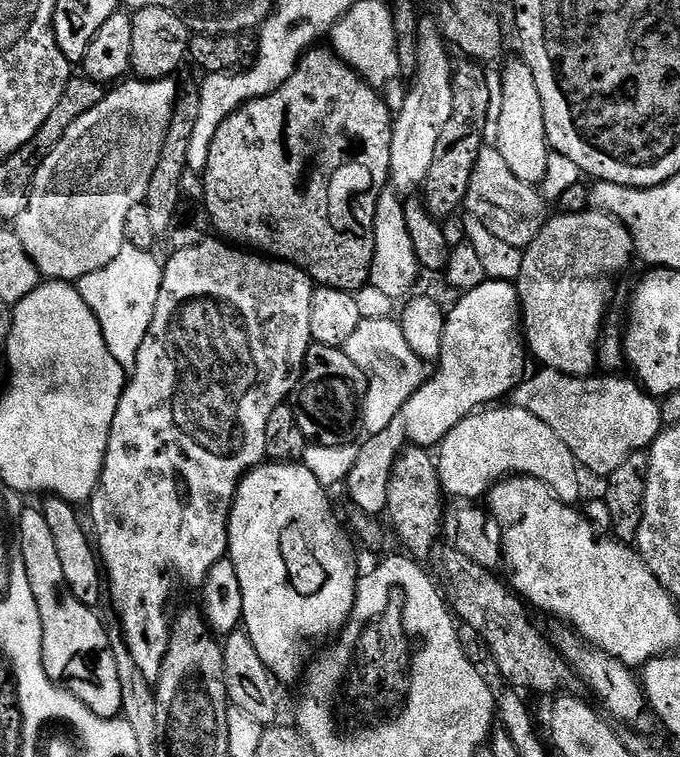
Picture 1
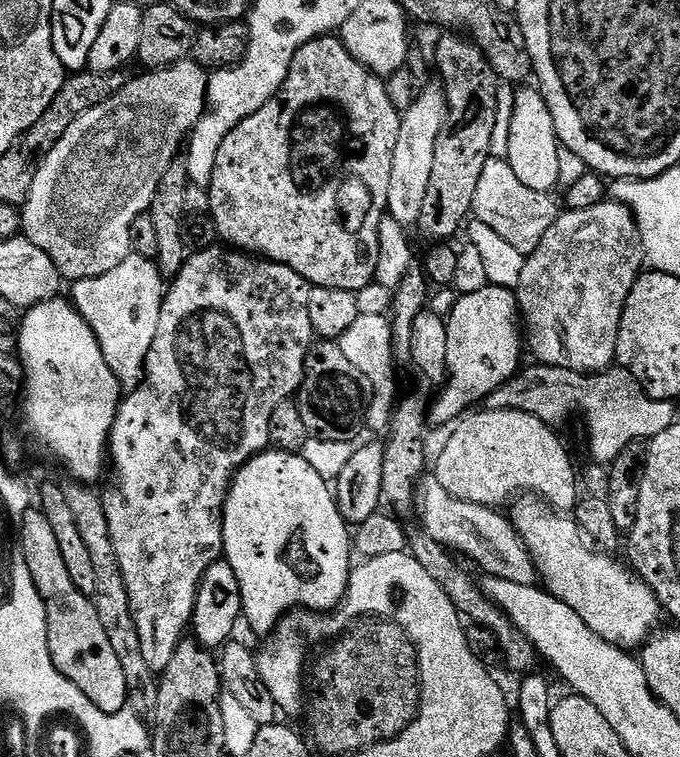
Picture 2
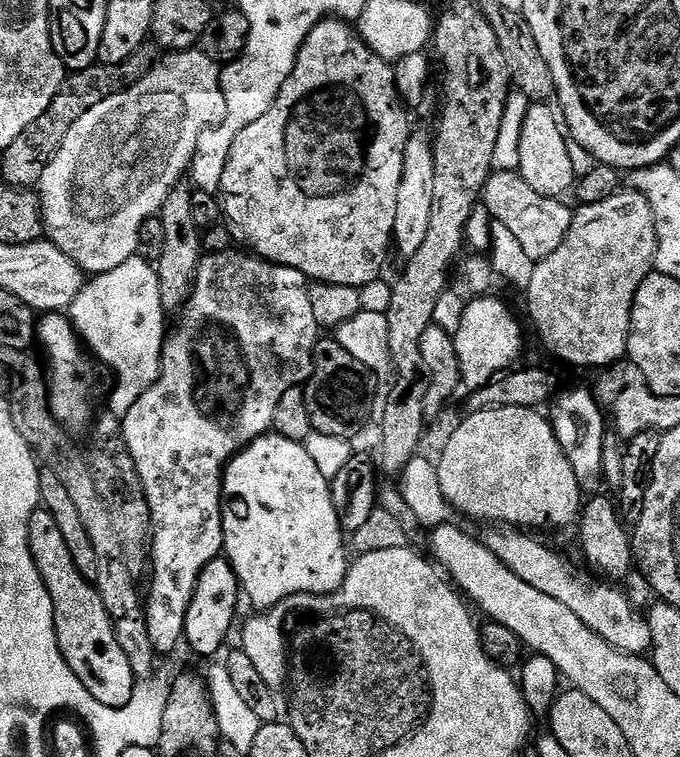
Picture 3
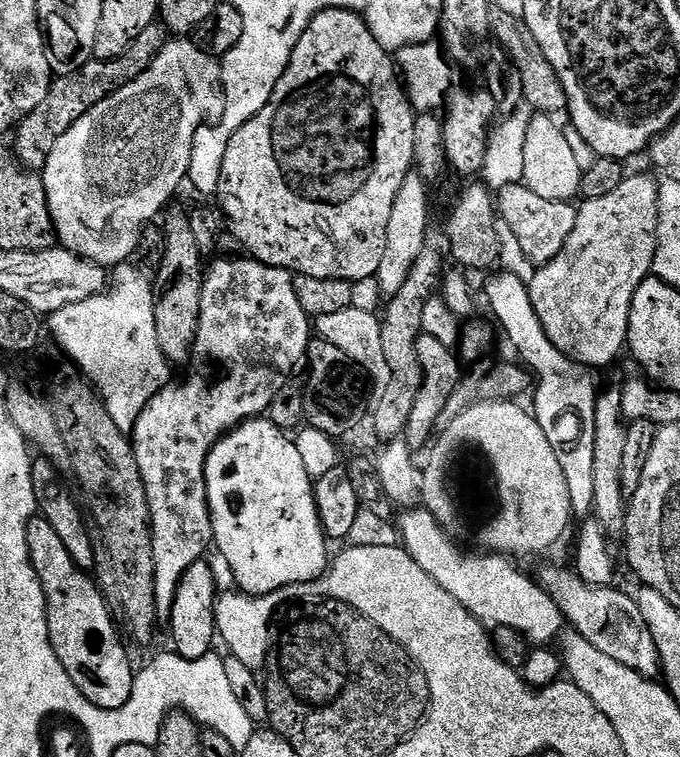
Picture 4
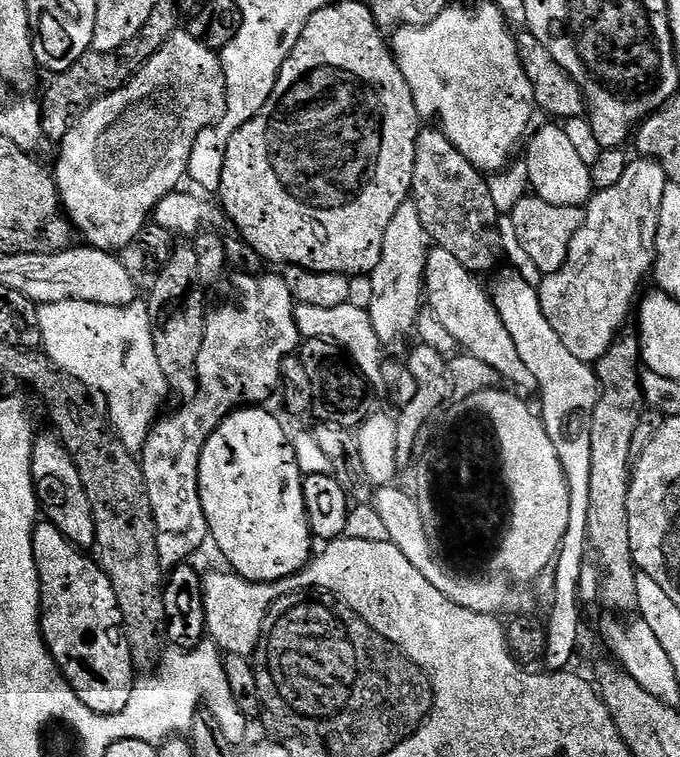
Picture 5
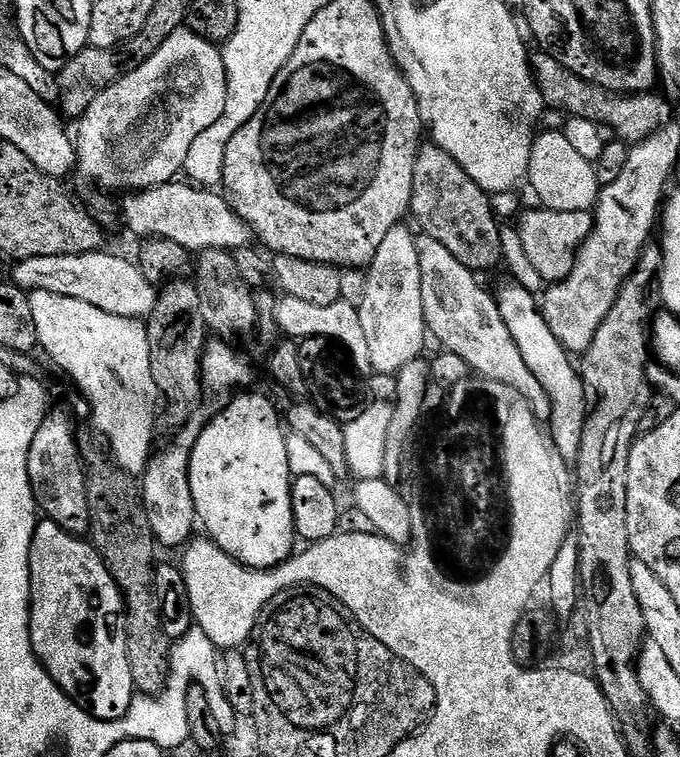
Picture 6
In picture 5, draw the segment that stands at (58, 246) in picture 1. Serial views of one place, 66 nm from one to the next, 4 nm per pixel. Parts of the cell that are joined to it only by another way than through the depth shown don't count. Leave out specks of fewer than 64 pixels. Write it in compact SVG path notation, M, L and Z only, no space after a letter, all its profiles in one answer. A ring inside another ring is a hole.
M178 30L168 39L166 46L146 62L146 66L135 76L129 84L122 86L117 92L112 92L109 96L102 97L82 118L76 127L70 129L64 135L62 143L59 145L60 157L56 160L54 175L56 178L56 189L60 191L60 202L68 217L72 221L73 229L77 233L84 235L85 245L97 248L99 252L110 252L113 254L123 253L136 241L136 235L149 223L150 217L155 213L158 202L162 202L170 193L177 191L181 187L180 178L183 179L184 172L189 168L188 155L192 153L194 142L197 141L198 134L203 128L211 128L220 123L226 110L226 94L228 87L224 81L224 67L220 64L220 57L213 49L208 48L202 42L198 42L186 30Z

